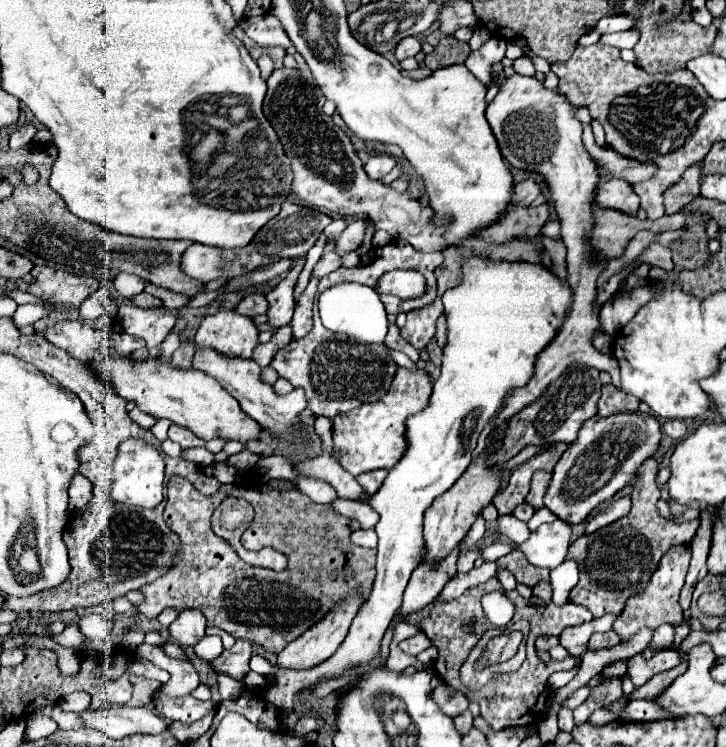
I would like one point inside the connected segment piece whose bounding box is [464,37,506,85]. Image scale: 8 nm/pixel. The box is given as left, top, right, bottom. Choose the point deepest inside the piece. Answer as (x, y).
(480, 62)

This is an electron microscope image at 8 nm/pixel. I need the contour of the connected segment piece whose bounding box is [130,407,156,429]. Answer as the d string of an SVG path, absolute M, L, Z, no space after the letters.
M138 407L136 409L132 409L132 413L130 413L130 417L140 425L140 427L144 427L144 429L150 429L154 423L156 423L156 419L152 417L152 415L148 415L148 413L144 413L144 411L140 411Z

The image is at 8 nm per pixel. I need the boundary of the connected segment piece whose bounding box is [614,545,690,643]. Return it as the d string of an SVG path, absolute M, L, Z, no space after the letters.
M690 545L672 547L662 557L660 567L652 575L652 581L648 583L648 587L642 593L638 593L638 595L634 595L626 601L620 617L614 623L614 631L620 635L622 643L630 641L642 627L656 629L664 621L672 621L672 625L678 625L684 619L684 611L680 607L680 589L684 587L684 579L686 579L686 573L688 573L688 563L690 563Z

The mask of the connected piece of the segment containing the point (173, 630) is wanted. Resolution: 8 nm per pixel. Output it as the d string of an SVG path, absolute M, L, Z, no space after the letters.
M184 609L178 613L178 617L168 627L170 639L180 643L182 647L194 647L206 631L206 619L202 611L196 609Z

